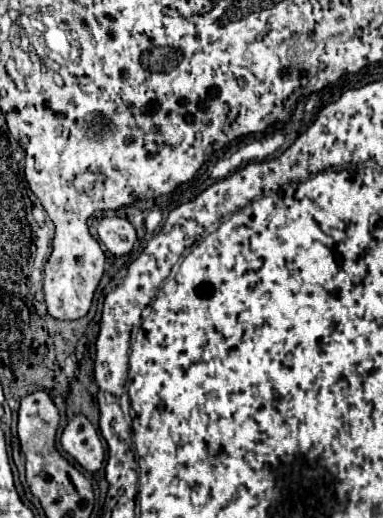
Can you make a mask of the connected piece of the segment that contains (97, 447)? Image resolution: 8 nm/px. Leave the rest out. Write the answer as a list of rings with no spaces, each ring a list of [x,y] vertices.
[[[75,415],[61,435],[61,447],[89,473],[101,469],[105,449],[97,429],[85,415]]]

